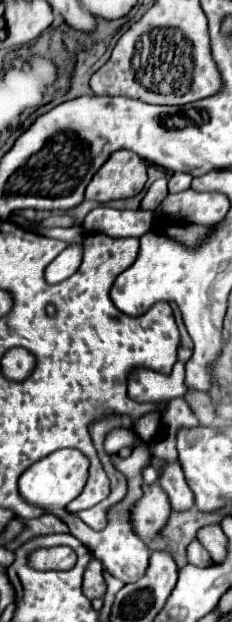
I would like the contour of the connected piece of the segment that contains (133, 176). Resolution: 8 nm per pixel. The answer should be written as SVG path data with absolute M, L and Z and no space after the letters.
M117 151L95 173L85 199L107 203L137 195L148 180L147 163L133 151Z

